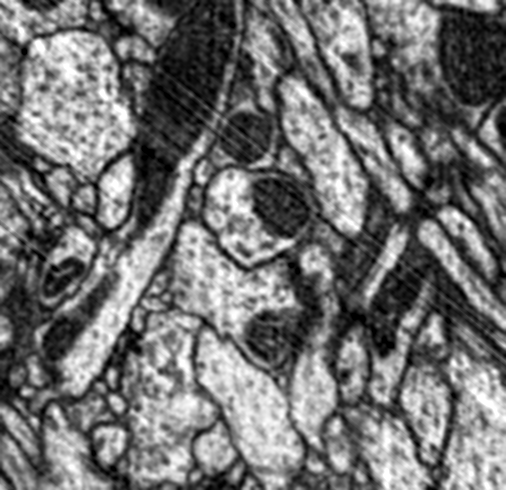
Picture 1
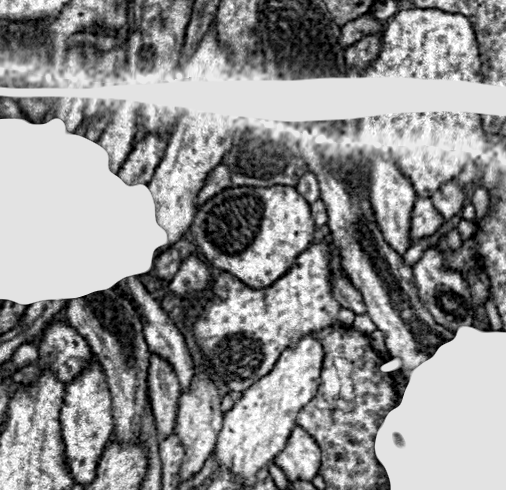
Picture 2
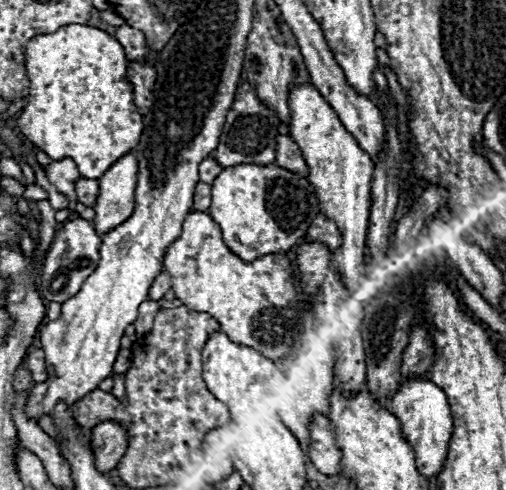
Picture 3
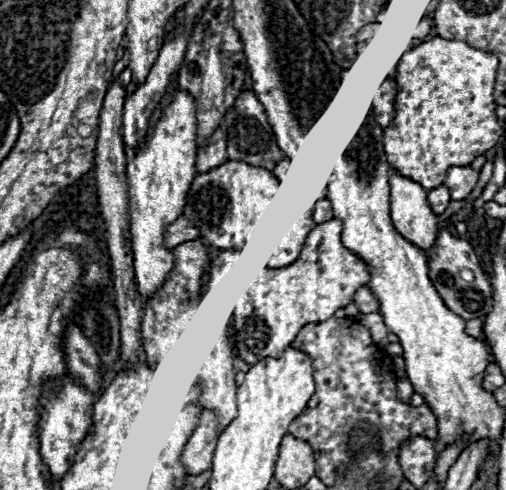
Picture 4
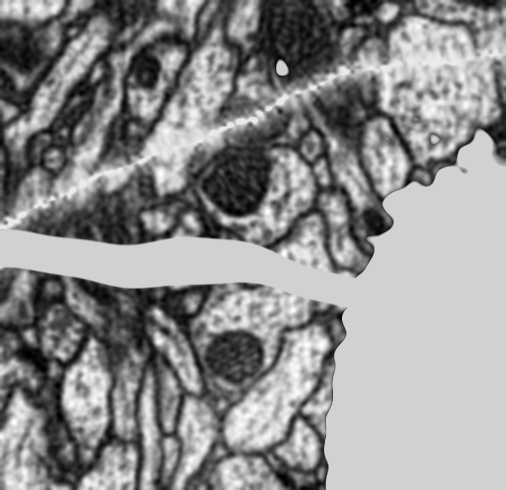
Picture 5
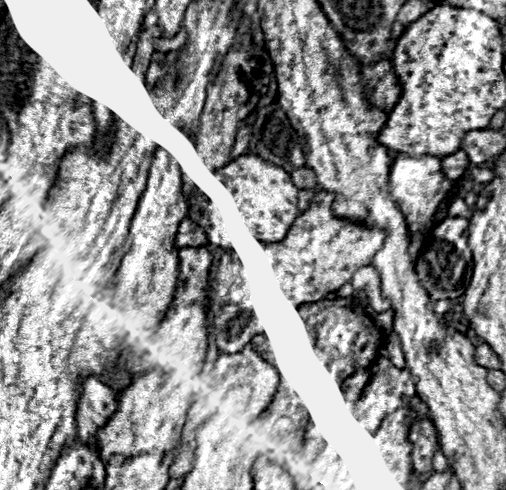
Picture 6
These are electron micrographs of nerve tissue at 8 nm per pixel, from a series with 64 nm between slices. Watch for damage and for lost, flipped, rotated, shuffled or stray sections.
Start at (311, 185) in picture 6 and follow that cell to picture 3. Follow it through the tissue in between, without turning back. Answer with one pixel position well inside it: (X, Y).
(209, 169)

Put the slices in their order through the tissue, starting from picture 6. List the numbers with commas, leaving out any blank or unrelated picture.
6, 4, 3, 1, 2, 5

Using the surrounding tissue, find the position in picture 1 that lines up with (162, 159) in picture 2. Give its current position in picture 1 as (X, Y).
(350, 147)

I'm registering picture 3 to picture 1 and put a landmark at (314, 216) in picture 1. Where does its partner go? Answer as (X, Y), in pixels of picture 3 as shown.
(319, 211)

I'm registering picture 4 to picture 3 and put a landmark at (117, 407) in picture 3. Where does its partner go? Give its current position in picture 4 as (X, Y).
(404, 417)

